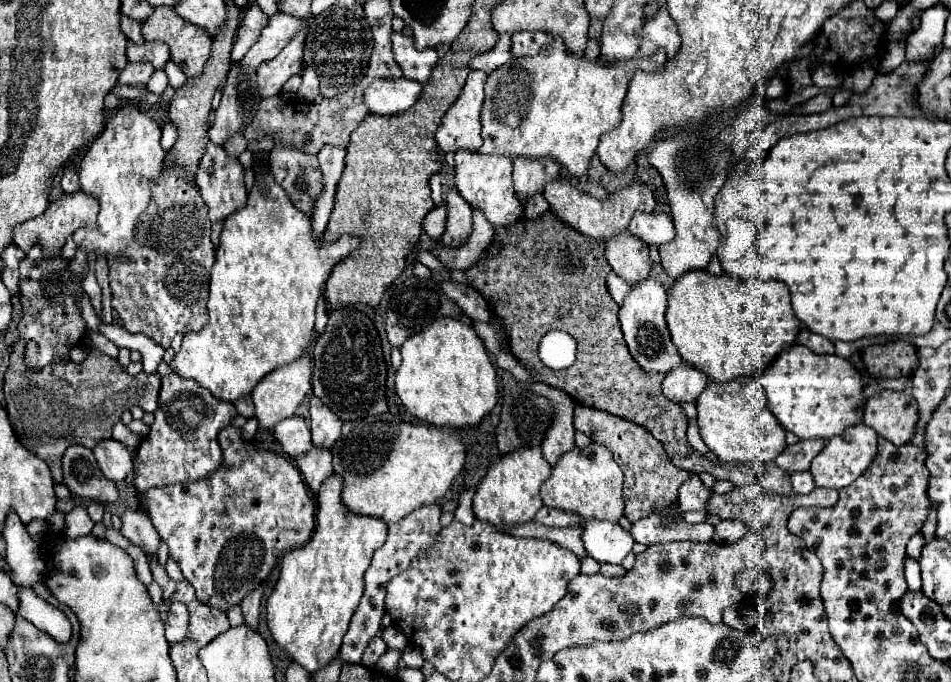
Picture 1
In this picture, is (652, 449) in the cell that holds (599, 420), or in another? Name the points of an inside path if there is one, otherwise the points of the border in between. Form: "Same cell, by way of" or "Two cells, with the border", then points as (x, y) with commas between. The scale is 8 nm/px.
Same cell, by way of (614, 440), (620, 444)

